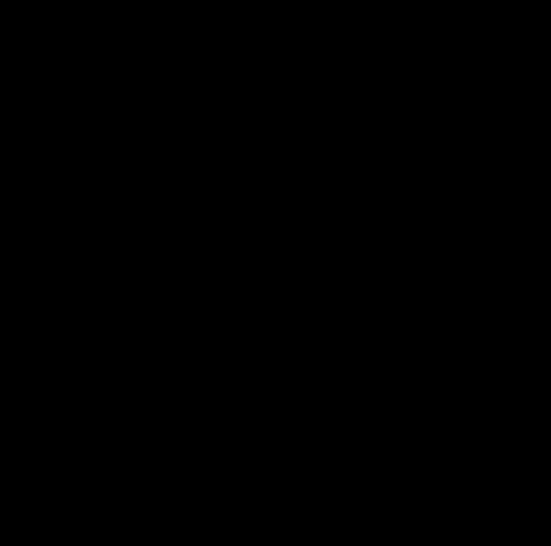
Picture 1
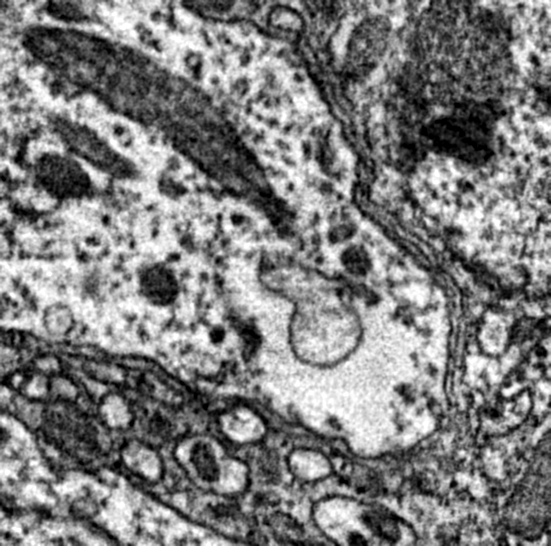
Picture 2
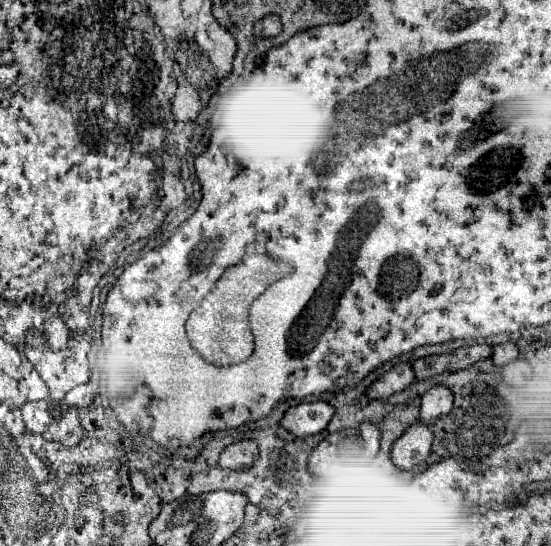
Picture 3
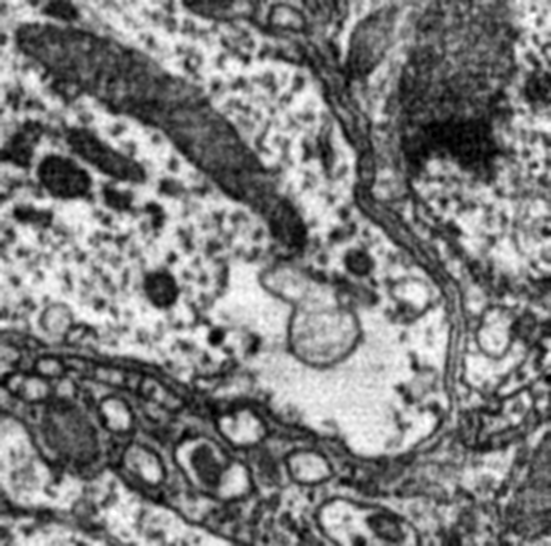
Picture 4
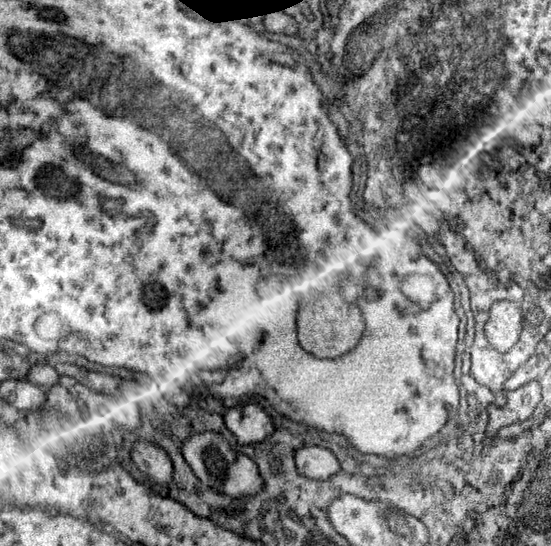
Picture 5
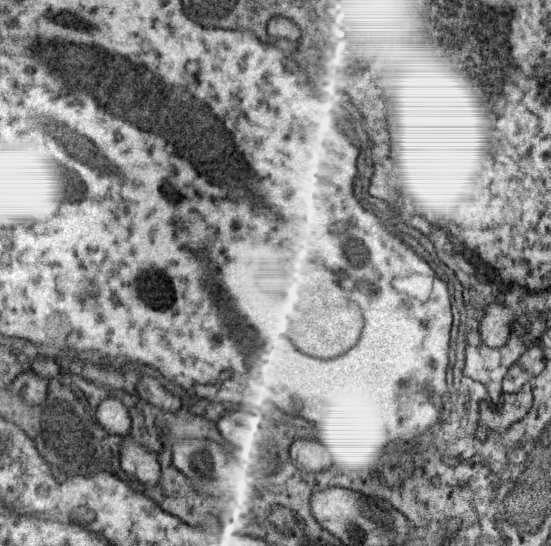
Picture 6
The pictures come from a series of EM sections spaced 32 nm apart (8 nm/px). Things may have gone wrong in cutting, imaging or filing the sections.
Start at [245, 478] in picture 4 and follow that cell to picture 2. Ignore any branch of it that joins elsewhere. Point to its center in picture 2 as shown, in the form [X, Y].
[208, 463]

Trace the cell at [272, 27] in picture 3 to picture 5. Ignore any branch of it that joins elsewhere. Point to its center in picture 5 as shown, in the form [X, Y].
[276, 22]

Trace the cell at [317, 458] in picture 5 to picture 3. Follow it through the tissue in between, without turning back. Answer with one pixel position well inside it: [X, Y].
[234, 456]

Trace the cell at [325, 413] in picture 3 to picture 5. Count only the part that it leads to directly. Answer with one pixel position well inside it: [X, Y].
[252, 425]

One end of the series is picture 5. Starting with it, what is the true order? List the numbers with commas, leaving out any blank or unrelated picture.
5, 4, 2, 6, 3

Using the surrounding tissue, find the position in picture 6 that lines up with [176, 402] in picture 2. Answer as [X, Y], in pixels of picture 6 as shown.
[175, 409]

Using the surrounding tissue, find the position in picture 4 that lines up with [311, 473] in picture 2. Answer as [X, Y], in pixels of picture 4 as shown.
[311, 473]

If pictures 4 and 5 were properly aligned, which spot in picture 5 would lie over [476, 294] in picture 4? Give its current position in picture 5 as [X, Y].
[484, 288]

